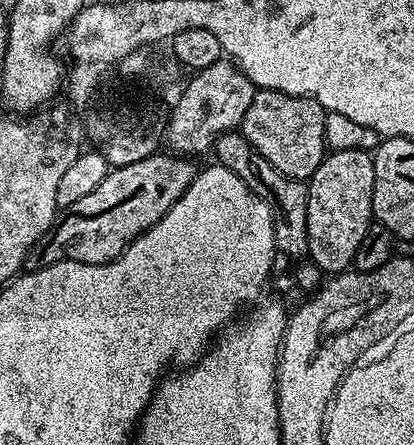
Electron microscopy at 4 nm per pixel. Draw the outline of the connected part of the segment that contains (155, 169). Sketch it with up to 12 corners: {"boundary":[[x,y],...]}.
{"boundary":[[157,152],[57,213],[27,265],[112,262],[190,188]]}

